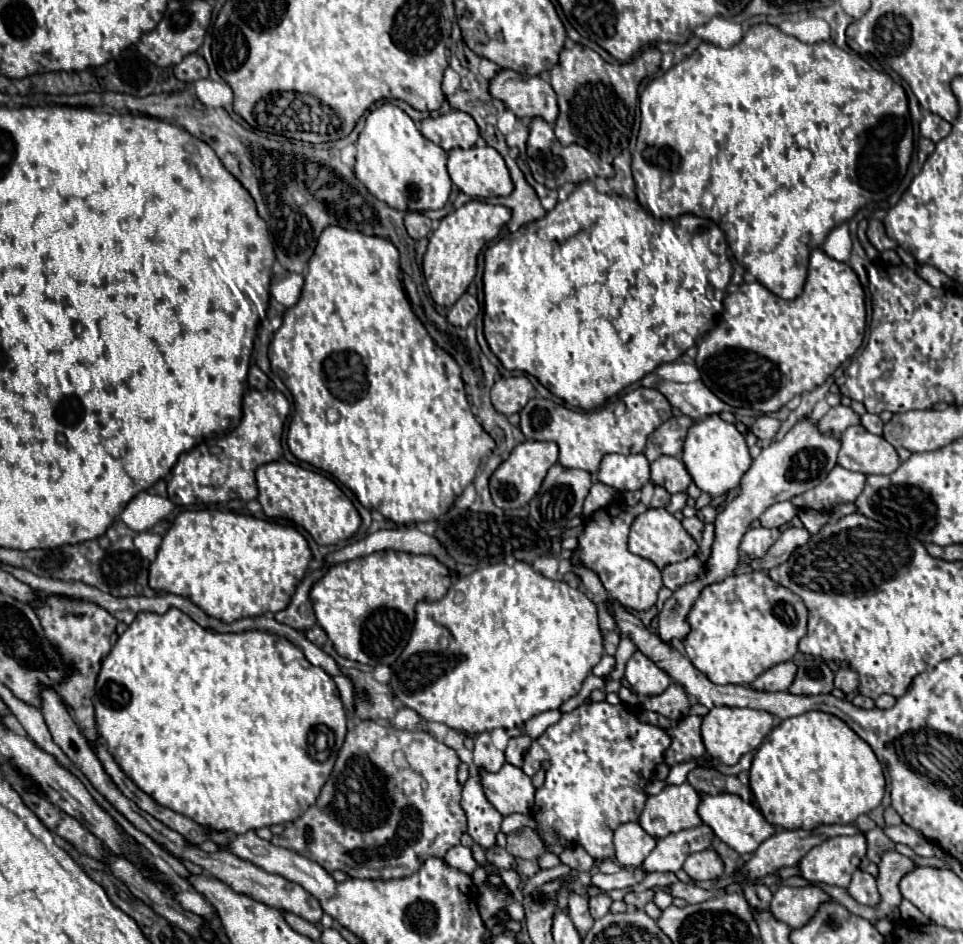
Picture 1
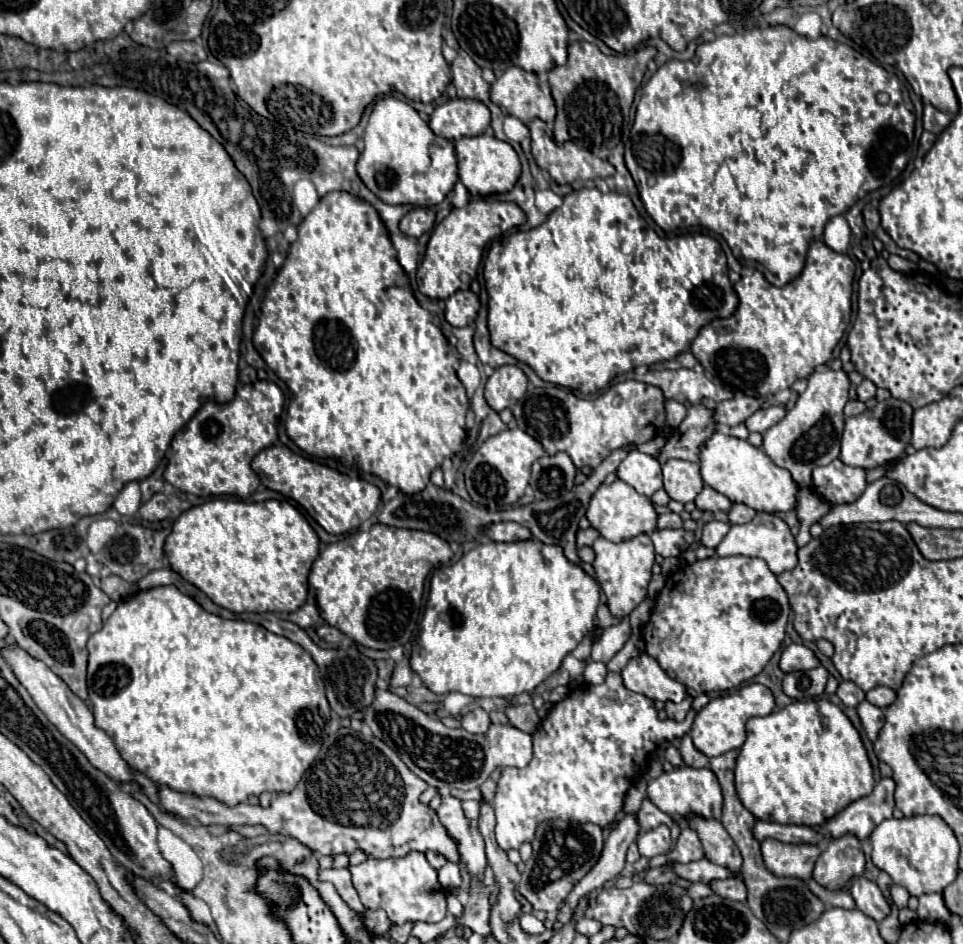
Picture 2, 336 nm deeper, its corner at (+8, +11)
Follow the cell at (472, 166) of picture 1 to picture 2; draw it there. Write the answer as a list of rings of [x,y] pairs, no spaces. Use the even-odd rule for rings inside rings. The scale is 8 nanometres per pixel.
[[[486,133],[476,137],[462,137],[460,141],[456,141],[456,159],[458,159],[460,181],[466,185],[472,197],[506,193],[514,187],[514,183],[520,177],[520,161],[512,145]]]

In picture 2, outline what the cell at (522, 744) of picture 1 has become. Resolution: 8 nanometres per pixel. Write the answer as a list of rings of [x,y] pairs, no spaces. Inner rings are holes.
[[[524,703],[524,705],[518,705],[518,707],[510,707],[506,709],[506,717],[508,717],[508,723],[524,733],[534,733],[538,723],[540,723],[540,717],[536,715],[536,709],[532,707],[532,703]]]

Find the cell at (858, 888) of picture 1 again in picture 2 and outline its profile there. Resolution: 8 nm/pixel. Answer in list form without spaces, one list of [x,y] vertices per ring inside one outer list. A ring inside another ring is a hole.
[[[856,877],[850,885],[850,895],[856,901],[856,907],[864,911],[874,921],[882,921],[890,913],[890,905],[886,903],[878,885],[866,877]]]

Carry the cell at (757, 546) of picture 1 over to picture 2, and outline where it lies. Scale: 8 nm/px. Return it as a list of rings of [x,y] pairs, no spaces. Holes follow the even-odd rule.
[[[758,513],[754,517],[754,521],[744,523],[744,525],[732,525],[728,535],[720,541],[720,545],[716,547],[716,555],[720,557],[730,557],[730,555],[746,555],[746,557],[760,557],[768,563],[770,571],[774,575],[780,575],[782,571],[794,569],[794,565],[798,563],[796,559],[796,543],[794,543],[794,535],[790,533],[790,527],[772,513]]]

